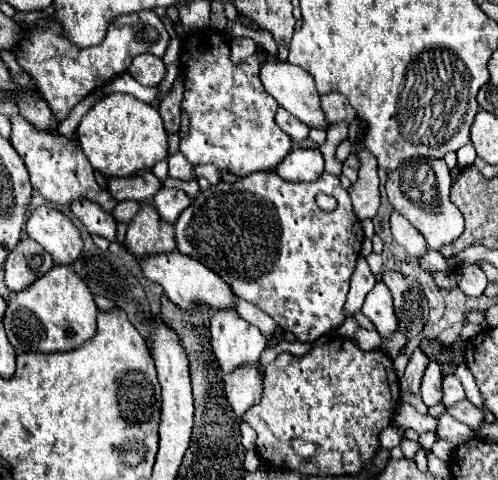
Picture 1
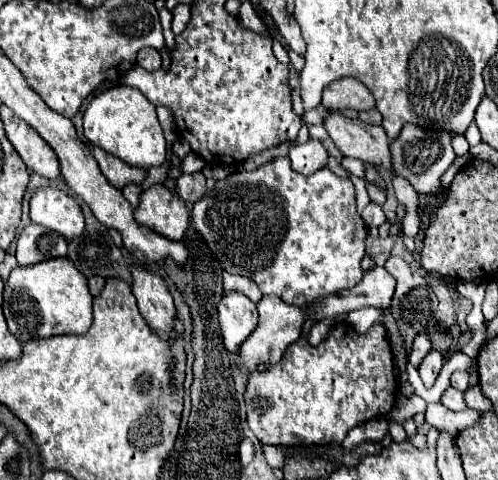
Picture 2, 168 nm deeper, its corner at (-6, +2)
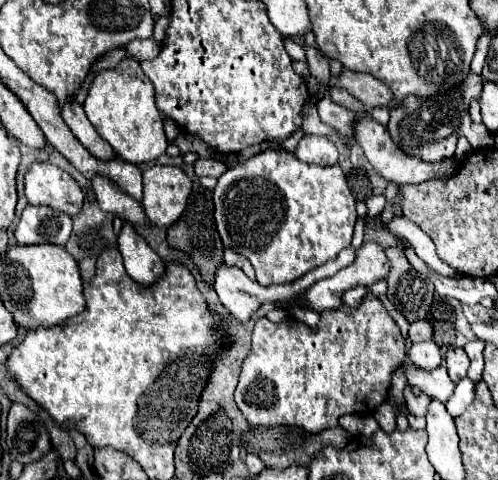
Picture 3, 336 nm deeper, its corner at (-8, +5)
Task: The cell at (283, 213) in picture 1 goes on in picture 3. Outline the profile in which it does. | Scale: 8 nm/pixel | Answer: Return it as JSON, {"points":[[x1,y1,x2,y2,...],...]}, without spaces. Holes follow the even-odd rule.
{"points":[[264,150,260,156,252,156,250,160,226,170,214,188,214,204,216,228,224,246,234,248,252,262,256,280,262,286,292,282,308,270,336,258,342,248,350,246,356,224,356,200,348,188,342,168,336,164,306,164,286,150]]}

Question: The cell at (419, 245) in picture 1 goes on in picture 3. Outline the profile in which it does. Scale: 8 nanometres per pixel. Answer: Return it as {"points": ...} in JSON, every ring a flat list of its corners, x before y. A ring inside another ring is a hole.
{"points":[[366,116,366,118,360,118,356,122,356,128,354,128,354,134,356,134,356,144,360,144,364,148,364,154,366,158,370,160,370,164,374,166,376,172,380,172,386,180,390,182,396,182,398,186,402,184,420,184,420,182,426,182,426,180,434,180,434,178,448,178,456,172,456,166,458,162,454,158,444,158,440,162,424,162,420,158,414,158,414,156,408,156,404,154,390,138,388,130,378,124,374,118]]}

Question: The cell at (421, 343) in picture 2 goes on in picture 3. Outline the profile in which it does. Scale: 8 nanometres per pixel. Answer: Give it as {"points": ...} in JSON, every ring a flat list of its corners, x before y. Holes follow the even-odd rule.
{"points":[[416,320,410,324,410,340,420,342,420,340,430,340,432,338,432,326,428,320]]}

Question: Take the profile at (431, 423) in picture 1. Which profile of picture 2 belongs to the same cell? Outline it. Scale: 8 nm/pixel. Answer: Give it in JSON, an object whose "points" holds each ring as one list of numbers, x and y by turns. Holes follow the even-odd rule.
{"points":[[432,403,432,405,428,405,428,409,426,409,426,421,428,421,432,427,442,429,442,431,450,433,452,437,456,437,460,431,464,431,464,429,468,429,468,427,474,427,474,425,480,425,482,413,472,411,472,409,454,413,454,411,446,409,444,405]]}

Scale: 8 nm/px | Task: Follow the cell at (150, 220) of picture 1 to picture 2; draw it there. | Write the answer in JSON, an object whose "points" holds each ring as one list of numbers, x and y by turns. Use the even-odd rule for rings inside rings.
{"points":[[154,185,140,195,140,205,136,207,136,223,170,239,180,241,188,229,188,207,164,185]]}

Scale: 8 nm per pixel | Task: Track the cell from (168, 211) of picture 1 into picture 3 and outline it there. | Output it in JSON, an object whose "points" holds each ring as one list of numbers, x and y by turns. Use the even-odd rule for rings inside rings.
{"points":[[198,158,196,164,194,164,196,176,214,176,214,178,218,178,226,170,228,170,228,166,224,162,212,160,212,158]]}

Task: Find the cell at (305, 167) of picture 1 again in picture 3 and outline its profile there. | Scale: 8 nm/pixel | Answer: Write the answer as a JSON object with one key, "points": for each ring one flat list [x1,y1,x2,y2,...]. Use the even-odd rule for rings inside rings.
{"points":[[304,134,302,140,298,142,294,154,298,160,304,160,308,164,320,164,320,166,336,164,336,160,338,160,338,150,326,136]]}

